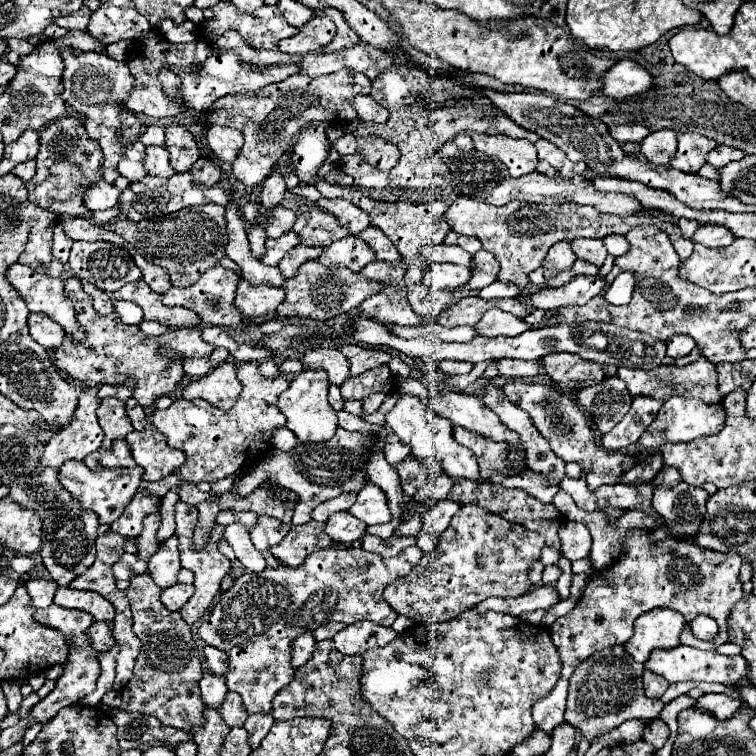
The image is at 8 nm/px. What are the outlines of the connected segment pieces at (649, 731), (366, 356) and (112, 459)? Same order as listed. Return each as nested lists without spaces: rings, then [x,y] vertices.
[[[655,718],[655,720],[649,720],[643,728],[643,736],[641,736],[645,742],[653,744],[655,748],[661,748],[667,738],[669,738],[669,728],[667,724],[661,720],[661,718]]]
[[[343,344],[339,350],[345,354],[345,358],[351,364],[351,368],[349,368],[351,376],[363,374],[363,372],[377,368],[377,366],[383,366],[391,360],[391,354],[385,352],[385,350],[363,348],[363,346],[357,346],[357,344]]]
[[[117,440],[111,450],[99,448],[97,452],[93,452],[93,456],[87,456],[85,458],[85,466],[89,470],[123,468],[123,466],[135,466],[135,460],[133,460],[129,442],[127,440]]]

